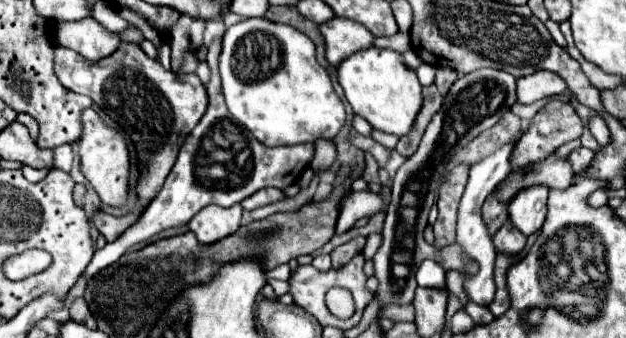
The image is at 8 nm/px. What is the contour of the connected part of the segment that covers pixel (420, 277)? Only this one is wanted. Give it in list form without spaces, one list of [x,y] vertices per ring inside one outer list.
[[[425,260],[415,276],[417,284],[423,288],[445,288],[445,270],[435,260]]]

